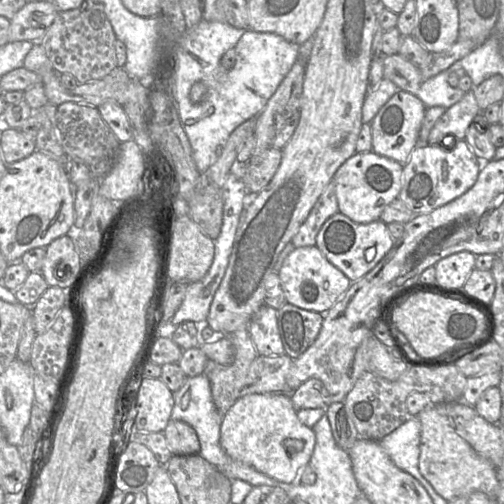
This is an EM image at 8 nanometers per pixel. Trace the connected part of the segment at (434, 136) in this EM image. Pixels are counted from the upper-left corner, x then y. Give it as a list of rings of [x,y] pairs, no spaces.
[[[473,90],[464,94],[462,99],[438,119],[432,128],[427,143],[439,145],[446,136],[454,136],[457,140],[465,140],[466,131],[474,117],[481,113]]]

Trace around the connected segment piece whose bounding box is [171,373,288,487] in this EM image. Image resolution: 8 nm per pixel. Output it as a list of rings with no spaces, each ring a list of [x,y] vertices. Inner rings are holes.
[[[205,373],[195,377],[186,377],[183,386],[174,392],[174,407],[171,413],[171,420],[181,420],[186,422],[196,431],[199,442],[199,455],[213,464],[221,473],[229,479],[239,479],[249,483],[252,486],[259,487],[285,487],[279,481],[259,472],[252,466],[229,457],[220,445],[220,428],[223,415],[217,410],[211,394],[209,378]]]

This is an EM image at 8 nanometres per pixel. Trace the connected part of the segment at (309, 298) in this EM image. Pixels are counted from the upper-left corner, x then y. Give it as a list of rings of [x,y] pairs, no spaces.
[[[316,246],[295,248],[285,259],[278,275],[288,303],[318,313],[326,313],[352,283]]]

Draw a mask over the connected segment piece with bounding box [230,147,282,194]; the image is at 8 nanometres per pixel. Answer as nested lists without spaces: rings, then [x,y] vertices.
[[[271,147],[259,156],[252,155],[247,163],[236,160],[230,173],[242,180],[248,193],[258,194],[270,183],[281,160],[282,149]]]

